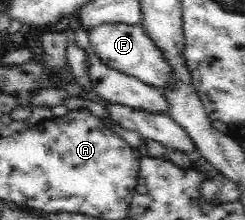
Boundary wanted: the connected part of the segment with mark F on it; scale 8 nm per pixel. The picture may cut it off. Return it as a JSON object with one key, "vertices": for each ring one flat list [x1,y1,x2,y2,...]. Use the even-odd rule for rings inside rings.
{"vertices":[[102,24,88,32,88,39,95,54,109,68,134,76,155,88,163,89,173,84,171,65,165,61,161,49,157,48,141,25]]}

